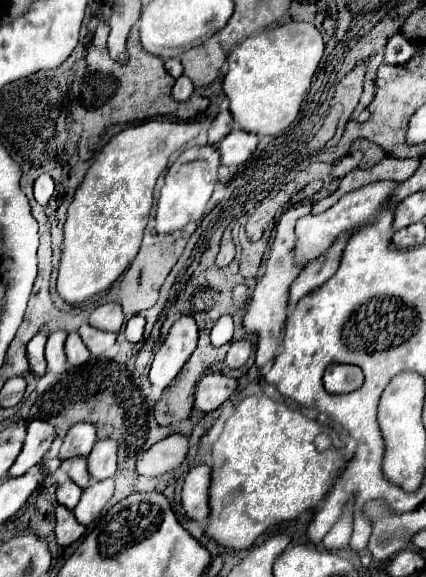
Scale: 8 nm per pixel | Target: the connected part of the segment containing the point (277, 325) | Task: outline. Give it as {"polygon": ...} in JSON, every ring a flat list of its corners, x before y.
{"polygon":[[302,204,302,206,292,206,284,212,284,216,280,218,280,222,276,226,276,238,272,244,270,258,266,262,266,274,256,284,252,298,246,306,246,316,244,316,242,324,248,332,258,334,258,346,256,346,256,366,258,368,262,368,266,362,270,362,276,354,276,342,280,340,280,332,286,322,286,306,288,306,290,286,302,272,302,268,296,268,296,262,294,262,294,246,296,246,294,226,296,226,296,220,310,214,310,210,312,210,312,204]]}

